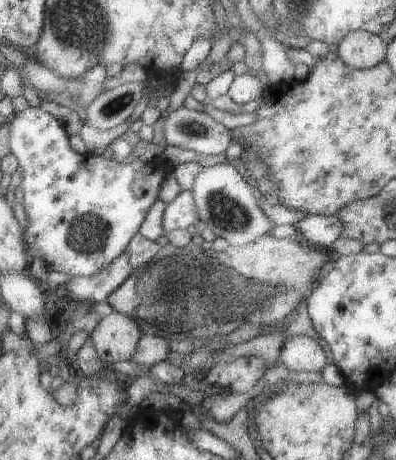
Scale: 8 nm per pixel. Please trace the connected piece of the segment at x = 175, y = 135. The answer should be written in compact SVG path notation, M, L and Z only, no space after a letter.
M182 105L164 119L162 132L167 145L193 150L199 157L224 154L233 142L230 130L203 111Z

